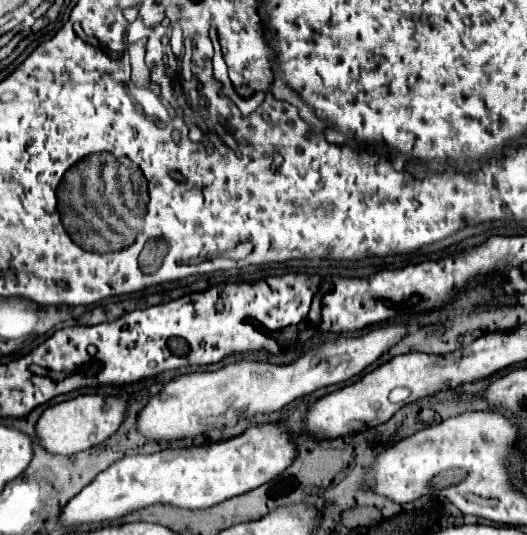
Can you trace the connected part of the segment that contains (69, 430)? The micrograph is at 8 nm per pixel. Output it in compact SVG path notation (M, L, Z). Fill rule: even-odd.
M78 395L74 399L56 403L48 407L42 417L38 419L36 433L42 439L42 445L50 453L58 455L72 455L86 451L90 447L100 445L106 441L116 429L122 425L128 409L128 399L124 397L102 397L102 395Z

